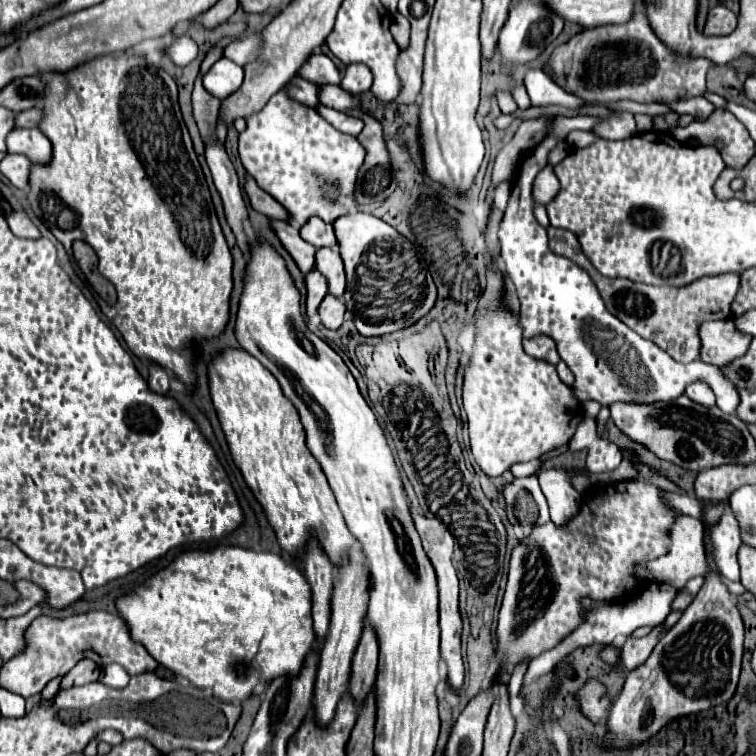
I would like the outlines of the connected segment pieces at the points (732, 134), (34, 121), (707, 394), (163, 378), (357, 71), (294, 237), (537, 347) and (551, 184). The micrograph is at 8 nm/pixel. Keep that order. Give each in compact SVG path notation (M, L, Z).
M716 109L712 117L704 123L692 121L686 127L676 127L670 131L676 141L684 141L689 138L698 138L702 143L715 143L724 141L722 147L722 159L732 169L742 169L746 161L755 155L755 143L748 135L746 127L728 111Z
M34 107L16 115L16 127L36 127L42 119L42 109Z
M704 383L688 385L686 393L688 393L688 397L690 397L692 401L696 401L698 405L704 405L704 407L712 407L712 405L714 405L714 393L712 393L712 389L710 389L708 385L704 385Z
M150 365L150 377L148 377L148 387L154 391L154 393L160 393L160 395L166 395L168 393L168 385L170 385L170 379L168 379L168 373L158 367L158 365Z
M354 63L348 65L344 71L344 77L340 81L340 87L352 95L362 95L364 91L368 91L372 85L372 73L366 65L362 63Z
M270 221L270 227L276 233L276 237L280 239L282 247L292 255L292 259L296 261L296 265L302 273L308 273L310 269L314 269L316 249L300 237L298 229L288 225L288 221Z
M546 335L524 339L524 351L530 357L536 357L540 361L548 361L550 365L556 365L560 361L560 357L556 353L556 343Z
M546 165L546 167L536 175L534 189L532 189L532 197L534 197L534 201L546 205L548 201L552 201L552 197L558 193L558 189L560 189L558 179L556 179L556 175L552 173L552 167Z

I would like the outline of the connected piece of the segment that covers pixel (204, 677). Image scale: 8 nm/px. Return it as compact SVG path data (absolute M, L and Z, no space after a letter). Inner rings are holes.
M216 545L212 549L194 549L194 551L184 551L184 553L176 555L168 567L164 567L162 571L154 573L150 579L146 579L138 587L134 587L128 595L118 597L116 609L118 609L118 615L124 619L124 623L128 625L132 641L144 645L144 649L148 649L148 653L158 661L158 665L166 667L174 675L186 677L194 687L212 689L212 693L222 701L248 699L260 679L270 681L270 679L286 675L286 673L298 675L298 671L304 663L304 657L308 655L308 651L312 651L312 645L316 639L314 629L312 629L312 617L310 617L310 609L312 609L310 585L308 585L306 577L294 565L286 563L280 555L266 553L266 551L252 551L252 549L244 549L244 547L236 547L236 545Z

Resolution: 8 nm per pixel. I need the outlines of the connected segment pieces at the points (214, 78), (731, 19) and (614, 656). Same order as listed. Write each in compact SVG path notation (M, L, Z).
M222 57L204 75L204 89L214 97L224 99L242 85L242 79L244 79L244 69L234 61Z
M724 5L709 10L703 34L729 35L736 29L736 15Z
M604 645L602 651L600 651L600 659L606 663L606 665L618 665L618 649L614 645Z

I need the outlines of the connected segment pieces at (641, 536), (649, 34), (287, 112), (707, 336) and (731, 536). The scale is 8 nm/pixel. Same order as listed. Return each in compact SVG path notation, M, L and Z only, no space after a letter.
M626 481L610 485L612 495L586 495L580 507L580 513L562 527L554 523L536 525L532 535L516 545L510 559L508 585L500 609L498 619L498 659L500 663L514 669L518 661L524 657L534 659L542 651L552 649L562 641L572 629L576 629L582 621L580 599L590 597L596 601L614 601L630 597L638 591L636 583L628 577L634 565L652 561L668 551L668 527L674 523L678 513L664 507L658 497L658 487L642 481Z
M636 13L628 25L600 25L588 27L576 33L568 43L560 45L552 53L552 73L560 73L568 81L568 93L582 99L586 105L610 105L622 99L636 103L664 103L680 101L688 97L698 97L706 93L706 71L712 61L692 59L690 55L676 55L654 35L644 13Z
M278 91L270 97L262 111L248 117L246 131L240 133L240 159L244 169L256 179L260 189L270 193L284 209L288 209L290 221L294 225L304 225L310 217L320 217L326 223L332 223L340 215L346 215L356 209L354 203L354 183L356 173L364 161L364 149L352 135L344 135L336 131L330 123L326 123L314 109L296 103L286 95L286 91Z
M732 319L704 321L700 325L700 359L710 365L726 365L748 351L750 337L738 333Z
M724 515L718 523L712 525L710 537L715 562L722 569L724 577L730 581L740 581L738 569L738 547L740 547L740 529L732 515Z

